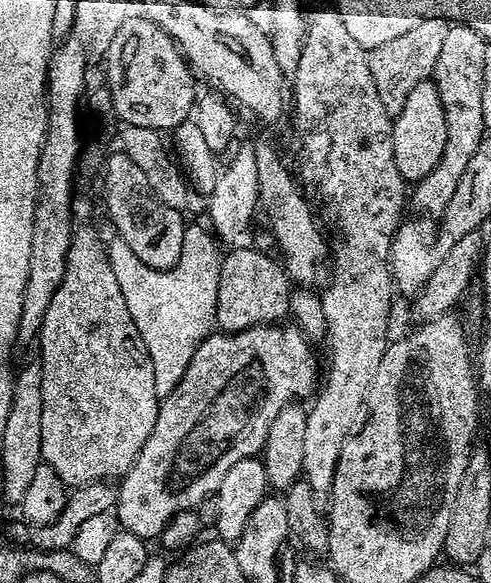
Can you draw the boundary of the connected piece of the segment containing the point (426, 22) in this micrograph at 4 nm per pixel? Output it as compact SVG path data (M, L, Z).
M424 16L393 40L384 41L381 45L367 50L370 75L374 80L374 85L377 86L378 97L381 98L382 105L386 106L389 114L395 115L400 112L411 89L418 85L419 81L431 78L450 26L447 19Z

